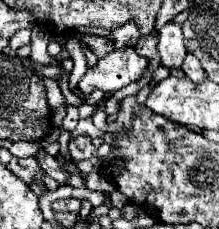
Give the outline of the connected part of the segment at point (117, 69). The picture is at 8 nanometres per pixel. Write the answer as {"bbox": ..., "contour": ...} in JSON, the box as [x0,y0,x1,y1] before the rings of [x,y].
{"bbox":[77,48,147,94],"contour":[[[133,48],[113,50],[95,66],[87,68],[87,74],[79,80],[77,88],[81,94],[91,94],[93,90],[117,92],[123,86],[139,80],[145,68],[147,60],[139,56]]]}

